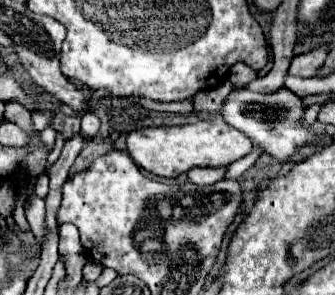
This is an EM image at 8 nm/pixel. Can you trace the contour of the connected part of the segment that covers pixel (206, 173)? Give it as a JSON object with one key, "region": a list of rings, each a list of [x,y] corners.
{"region":[[[191,168],[187,172],[187,176],[193,184],[207,186],[207,184],[213,184],[213,182],[221,180],[223,172],[225,172],[225,168]]]}

